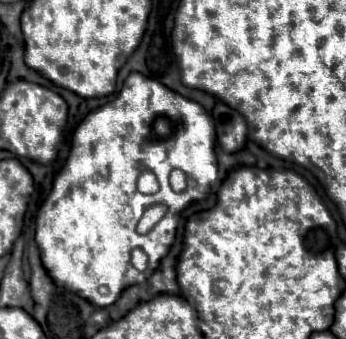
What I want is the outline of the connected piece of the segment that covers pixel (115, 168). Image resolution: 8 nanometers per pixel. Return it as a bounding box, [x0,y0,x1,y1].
[35,72,217,306]

